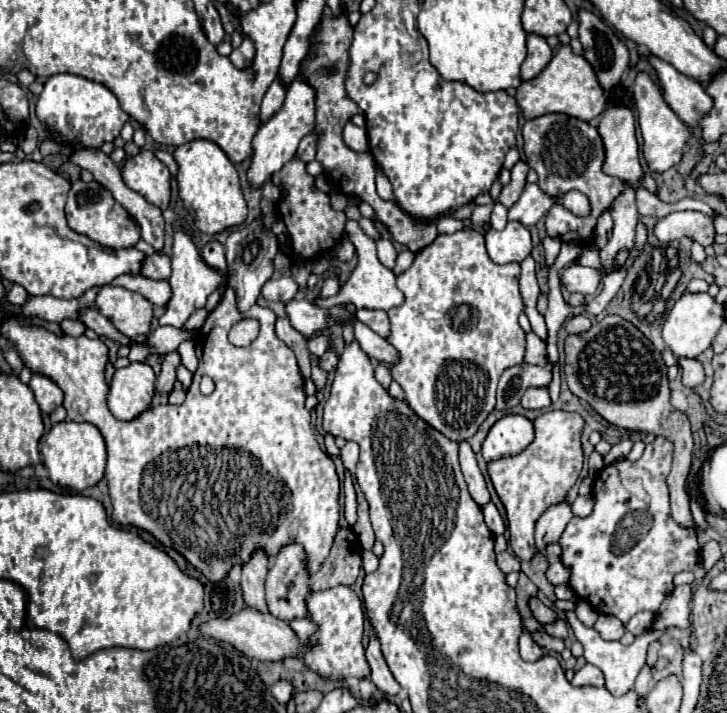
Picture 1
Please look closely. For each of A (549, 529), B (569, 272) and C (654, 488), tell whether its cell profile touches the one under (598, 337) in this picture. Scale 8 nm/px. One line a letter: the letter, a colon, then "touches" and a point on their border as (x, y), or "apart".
A: apart
B: apart
C: touches (668, 485)

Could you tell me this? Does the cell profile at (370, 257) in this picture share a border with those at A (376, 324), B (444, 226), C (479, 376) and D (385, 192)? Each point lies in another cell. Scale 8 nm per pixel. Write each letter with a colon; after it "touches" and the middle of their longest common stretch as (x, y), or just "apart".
A: touches (372, 308)
B: apart
C: touches (402, 294)
D: apart

